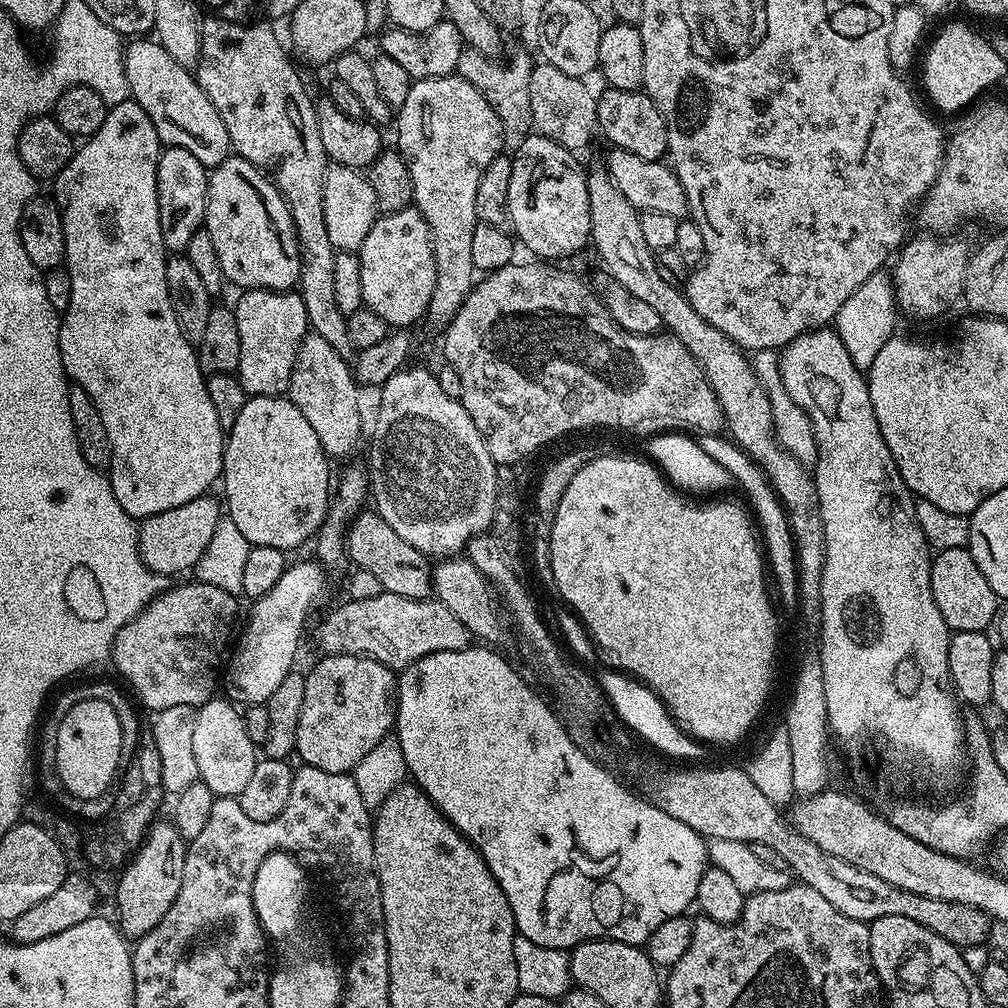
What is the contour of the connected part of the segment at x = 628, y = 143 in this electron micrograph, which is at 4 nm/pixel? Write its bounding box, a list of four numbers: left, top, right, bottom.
[596,87,668,161]

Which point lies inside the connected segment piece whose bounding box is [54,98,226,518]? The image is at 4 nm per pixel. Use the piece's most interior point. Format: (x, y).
(119, 339)

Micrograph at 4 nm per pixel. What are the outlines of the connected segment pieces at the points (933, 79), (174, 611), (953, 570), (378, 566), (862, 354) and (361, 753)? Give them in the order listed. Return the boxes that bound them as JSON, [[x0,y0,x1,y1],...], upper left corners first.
[[923,24,1006,113],[110,582,237,713],[930,548,998,632],[346,510,433,600],[834,270,897,370],[295,656,398,774]]

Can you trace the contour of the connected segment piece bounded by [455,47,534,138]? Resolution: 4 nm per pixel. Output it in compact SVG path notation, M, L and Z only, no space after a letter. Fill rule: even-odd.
M465 47L464 53L458 58L455 75L470 82L470 86L474 86L474 90L478 90L482 98L490 102L490 106L494 106L494 114L498 114L505 133L513 132L516 138L520 138L533 131L530 114L530 74L534 60L524 52L516 52L505 64L502 61L500 58L482 55L477 48Z

